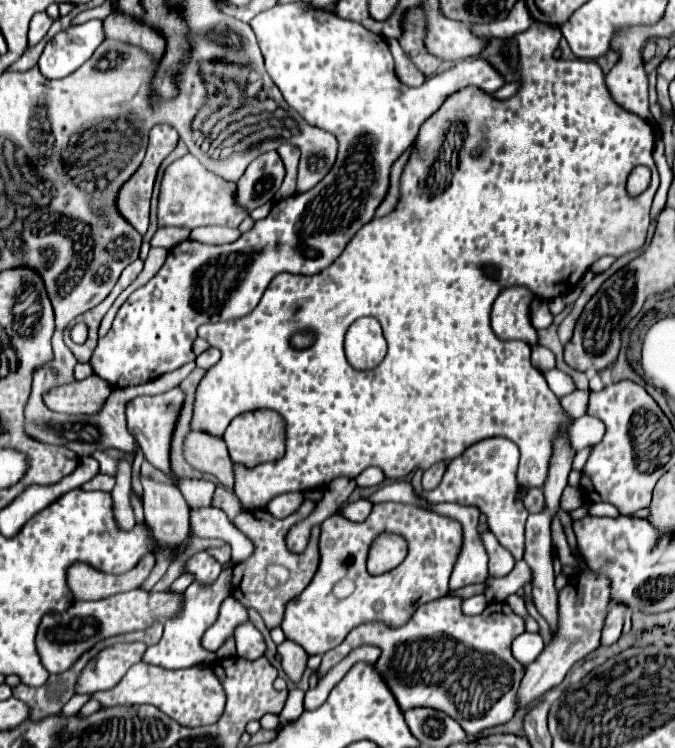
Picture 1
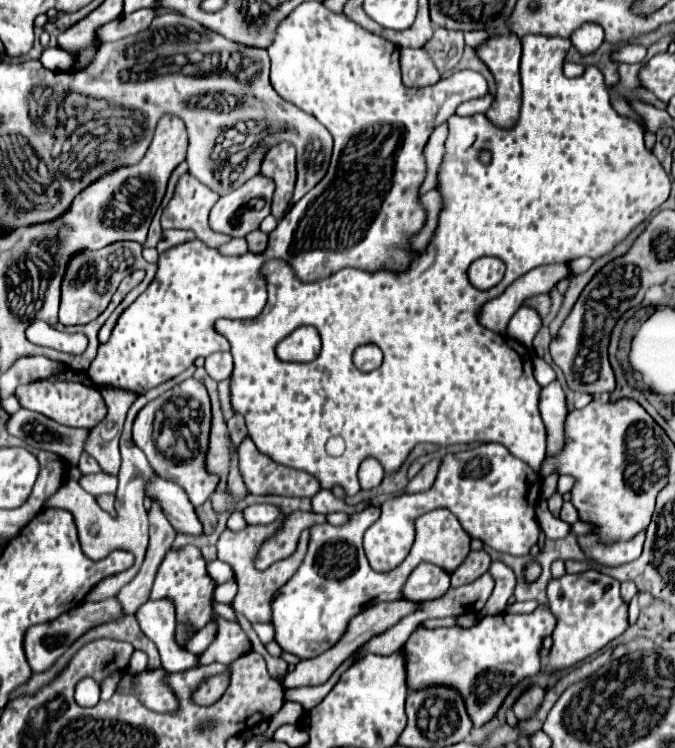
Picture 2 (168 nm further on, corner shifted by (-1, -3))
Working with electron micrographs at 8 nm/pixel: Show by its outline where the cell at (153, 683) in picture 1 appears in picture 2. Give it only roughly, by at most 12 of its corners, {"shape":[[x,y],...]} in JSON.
{"shape":[[164,669],[128,673],[118,685],[146,707],[168,713],[178,701],[164,683]]}

